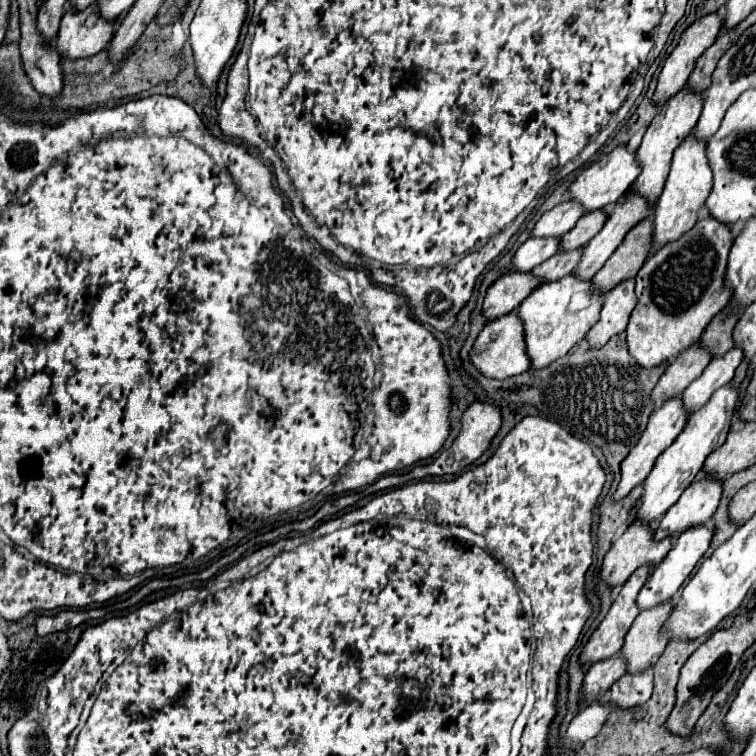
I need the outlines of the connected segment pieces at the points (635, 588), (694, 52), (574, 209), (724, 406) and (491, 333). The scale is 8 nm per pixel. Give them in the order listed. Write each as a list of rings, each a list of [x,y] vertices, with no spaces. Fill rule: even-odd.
[[[642,565],[620,587],[620,593],[618,593],[616,601],[612,603],[608,615],[598,625],[598,629],[592,633],[590,641],[586,643],[586,647],[580,655],[580,661],[584,665],[592,665],[596,661],[602,661],[608,655],[616,655],[622,649],[624,637],[626,637],[632,621],[640,613],[640,609],[636,605],[636,595],[642,589],[642,585],[646,583],[646,579],[650,577],[652,571],[654,571],[652,565]]]
[[[708,13],[700,19],[696,19],[680,37],[676,49],[670,53],[670,57],[664,63],[664,69],[658,79],[658,89],[654,93],[654,101],[660,103],[662,97],[670,99],[678,93],[682,85],[686,85],[688,75],[694,69],[696,59],[716,41],[724,19],[720,13]]]
[[[574,199],[564,201],[540,217],[532,235],[534,237],[562,237],[564,233],[568,233],[576,225],[576,221],[584,213],[586,211],[578,201],[574,201]]]
[[[726,383],[724,387],[714,391],[714,395],[710,397],[710,401],[706,405],[702,405],[696,413],[692,413],[692,417],[688,419],[688,425],[684,427],[684,431],[660,455],[660,459],[654,465],[654,469],[646,477],[644,493],[640,497],[642,507],[636,513],[638,519],[646,519],[646,521],[656,523],[678,501],[682,491],[702,471],[702,465],[704,465],[706,457],[712,451],[716,451],[726,441],[726,435],[728,435],[728,429],[730,429],[730,421],[732,421],[736,403],[738,403],[738,387],[734,387],[732,383]]]
[[[516,311],[506,313],[494,321],[488,321],[480,337],[476,339],[474,349],[484,349],[478,357],[474,357],[474,365],[480,373],[484,373],[490,379],[508,379],[508,377],[526,373],[530,369],[530,357],[526,353],[526,339],[524,339],[524,325],[522,325],[522,319],[516,315]]]

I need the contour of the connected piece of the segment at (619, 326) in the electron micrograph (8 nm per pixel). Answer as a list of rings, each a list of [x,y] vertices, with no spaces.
[[[626,279],[618,283],[614,289],[610,289],[604,295],[602,305],[602,317],[600,321],[588,331],[586,339],[592,347],[600,347],[608,343],[610,337],[620,335],[626,325],[632,309],[636,307],[636,295],[634,295],[634,279]]]

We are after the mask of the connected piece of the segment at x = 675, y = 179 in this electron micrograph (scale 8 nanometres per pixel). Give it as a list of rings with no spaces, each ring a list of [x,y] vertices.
[[[690,133],[674,151],[670,175],[666,179],[664,191],[656,201],[654,209],[654,249],[666,245],[668,241],[676,241],[682,233],[692,229],[698,219],[698,209],[704,205],[710,189],[712,189],[712,171],[706,163],[706,141],[700,141]]]

